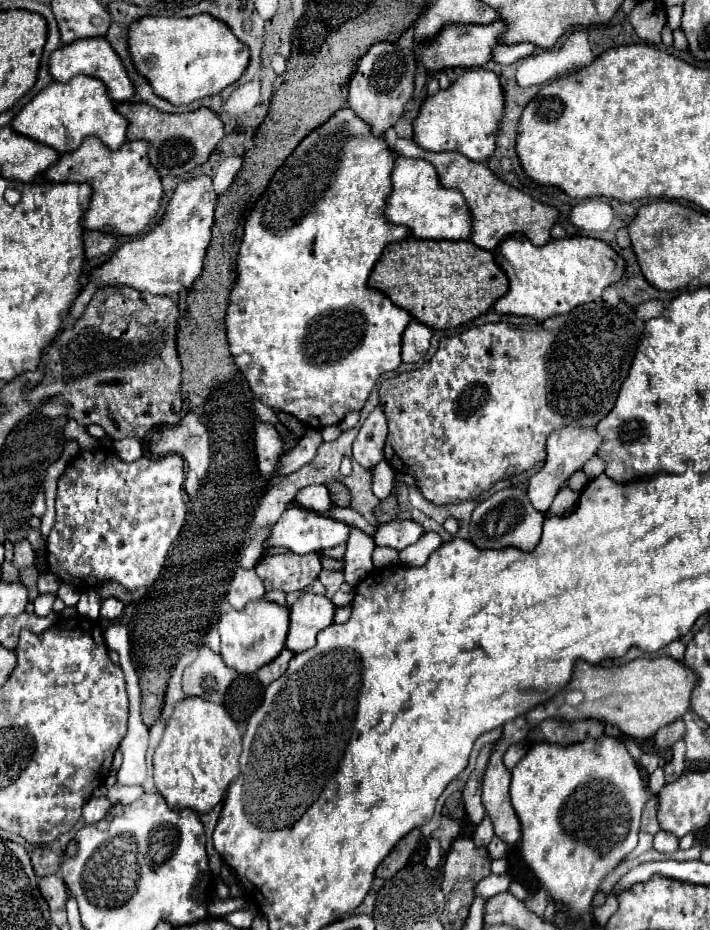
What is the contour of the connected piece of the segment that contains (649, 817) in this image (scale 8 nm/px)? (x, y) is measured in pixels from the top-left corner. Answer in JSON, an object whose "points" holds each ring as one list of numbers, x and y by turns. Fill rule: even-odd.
{"points":[[652,798,642,812,642,824,640,824,642,832,648,832,648,834,660,832,660,826,658,826,658,820,656,820,656,802,658,802,658,798]]}

